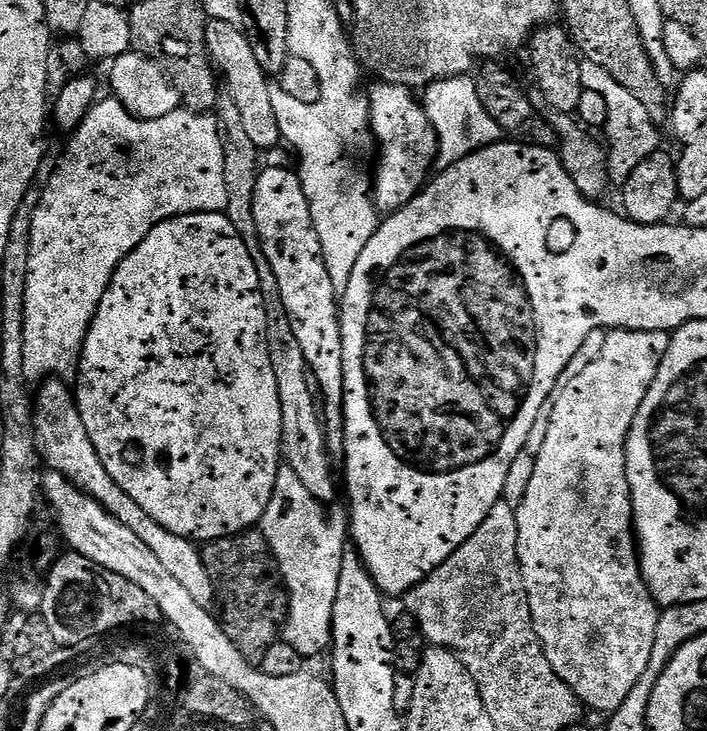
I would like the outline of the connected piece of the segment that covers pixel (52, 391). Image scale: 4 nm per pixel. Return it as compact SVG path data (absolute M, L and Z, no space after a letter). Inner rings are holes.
M60 378L45 379L36 392L36 405L30 408L30 437L39 463L47 471L57 472L62 478L68 479L73 486L99 503L118 523L137 536L138 542L156 557L158 568L186 590L198 606L205 610L211 609L215 605L215 588L200 561L197 545L187 536L178 536L158 526L112 481L110 474L106 474L90 442L90 436L82 426L76 397L69 385L67 388L62 381L64 380Z

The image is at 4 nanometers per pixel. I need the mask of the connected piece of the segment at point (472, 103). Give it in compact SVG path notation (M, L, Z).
M467 75L450 76L447 80L436 80L429 84L422 92L422 107L436 131L437 169L454 166L462 158L501 139L502 129L494 122L494 118L490 118L490 114L486 114L478 98L475 79Z

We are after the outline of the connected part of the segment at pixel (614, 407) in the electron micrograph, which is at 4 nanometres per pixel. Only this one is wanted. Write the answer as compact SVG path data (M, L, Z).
M617 328L608 332L606 346L602 346L602 354L578 375L573 378L564 389L555 393L550 404L549 425L546 431L546 440L542 445L541 453L536 456L534 475L530 478L530 486L526 489L526 494L522 498L521 505L515 508L516 521L518 522L518 562L520 563L520 573L524 579L524 589L528 595L528 605L532 615L532 625L540 639L542 650L558 678L574 690L574 694L580 699L581 705L585 709L593 708L596 712L611 714L626 702L626 694L634 690L634 682L646 674L646 666L650 666L650 649L654 646L654 630L658 630L658 618L661 609L657 607L648 589L644 586L644 581L638 567L638 556L634 551L634 525L632 522L632 495L630 486L626 478L626 458L624 457L624 447L628 441L628 432L632 428L634 418L658 374L658 366L666 354L666 350L672 341L671 335L667 332L643 332L642 330L626 330Z

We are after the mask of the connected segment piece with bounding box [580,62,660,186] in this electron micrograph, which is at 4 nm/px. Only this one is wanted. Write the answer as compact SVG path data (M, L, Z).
M584 62L580 65L580 86L585 92L596 93L599 103L602 105L602 124L604 120L604 132L608 135L606 143L606 155L608 158L608 183L612 186L623 186L630 174L638 170L643 160L649 160L657 155L660 144L660 136L656 133L657 125L652 115L626 90L624 86L618 86L614 78L610 78L598 66Z

